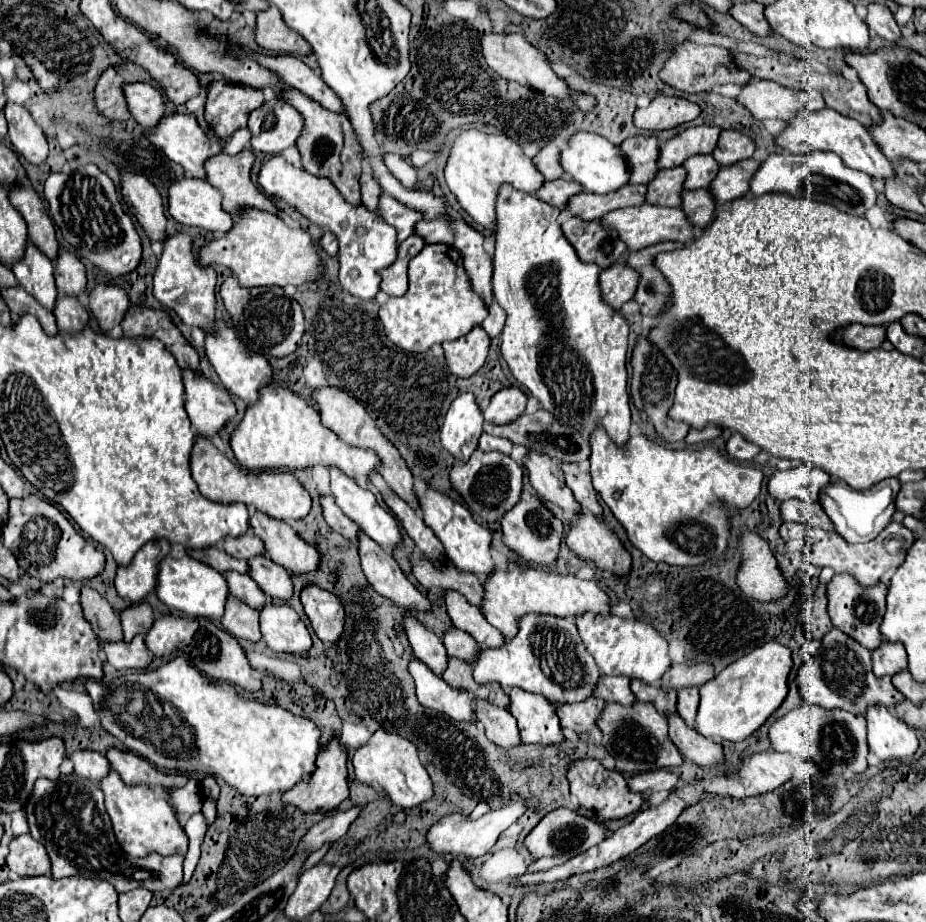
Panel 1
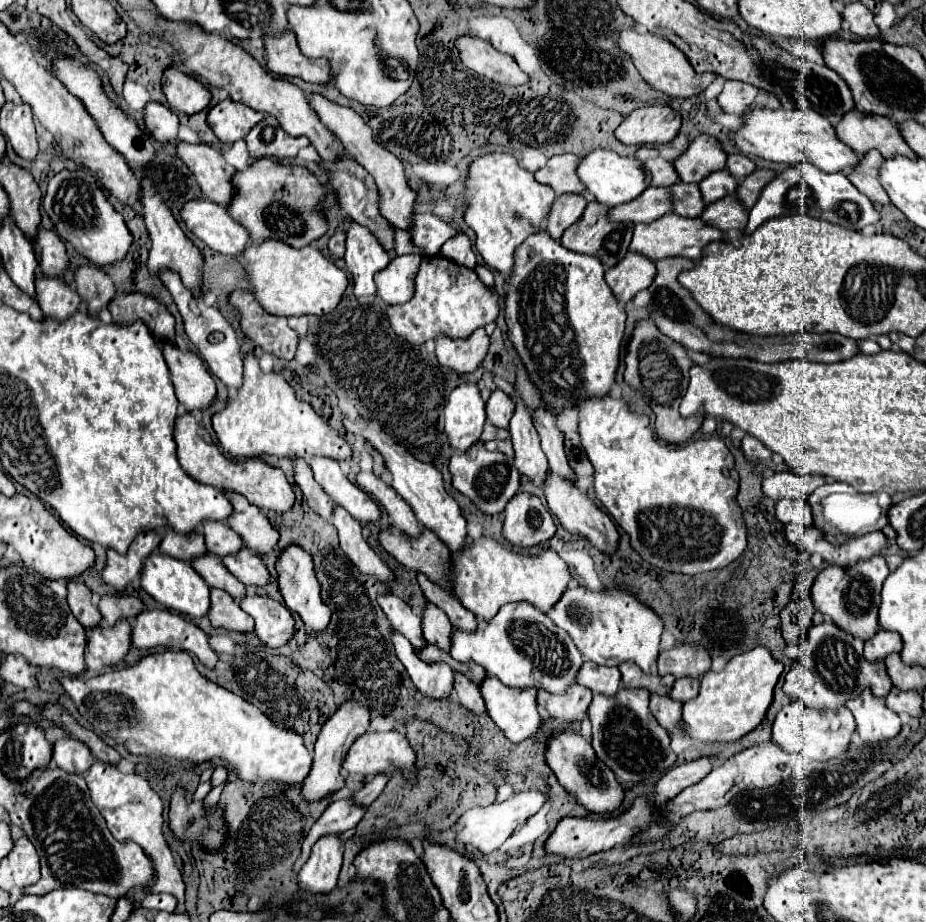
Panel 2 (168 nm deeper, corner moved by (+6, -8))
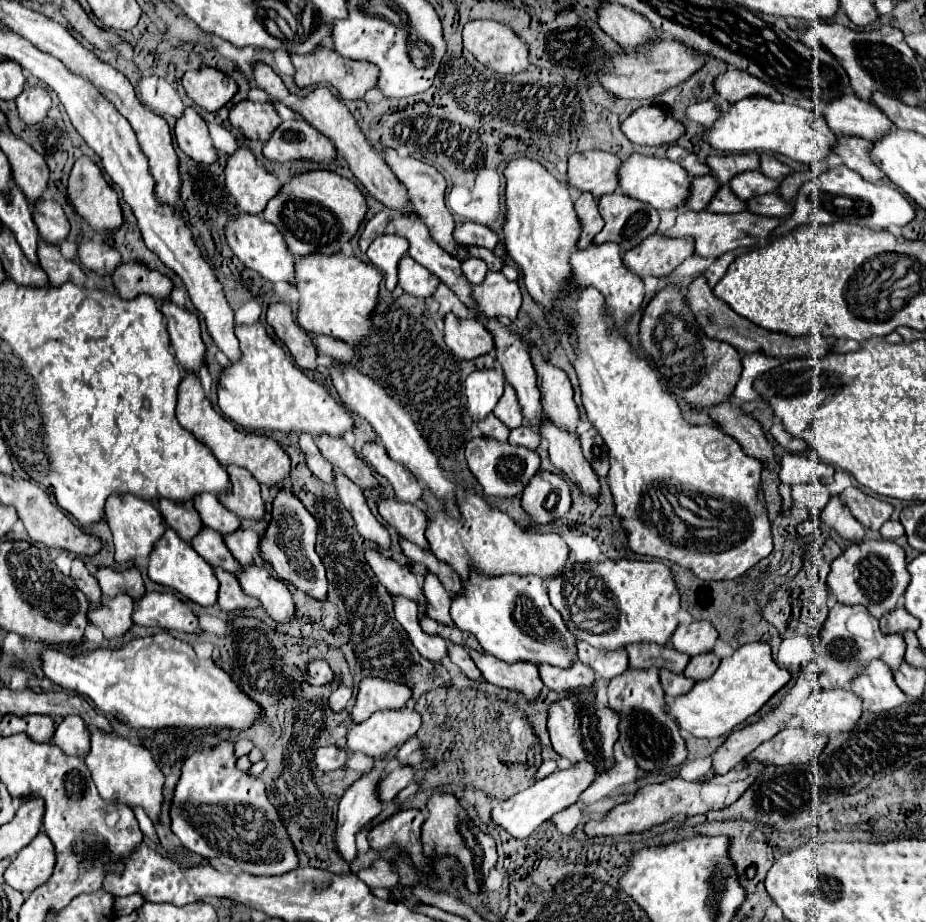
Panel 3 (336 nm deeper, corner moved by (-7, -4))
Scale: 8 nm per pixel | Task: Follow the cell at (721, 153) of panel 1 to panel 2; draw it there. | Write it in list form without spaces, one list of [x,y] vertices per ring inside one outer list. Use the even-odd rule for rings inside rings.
[[[731,154],[731,156],[727,156],[727,170],[729,170],[735,178],[739,178],[739,180],[743,180],[743,178],[745,178],[747,174],[751,174],[755,168],[757,168],[755,162],[753,162],[751,158],[743,156],[743,154]]]

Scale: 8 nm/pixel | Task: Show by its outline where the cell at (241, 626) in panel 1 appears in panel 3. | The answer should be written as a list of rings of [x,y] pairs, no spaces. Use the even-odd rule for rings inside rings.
[[[216,568],[216,578],[220,582],[220,592],[218,592],[218,606],[224,612],[232,610],[254,610],[260,608],[260,600],[246,596],[238,584],[238,578],[234,574],[224,572],[222,568]]]

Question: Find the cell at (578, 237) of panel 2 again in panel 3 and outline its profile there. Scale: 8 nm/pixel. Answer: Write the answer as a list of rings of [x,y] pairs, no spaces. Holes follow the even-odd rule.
[[[622,192],[602,196],[598,200],[598,208],[604,218],[604,228],[592,244],[614,242],[624,254],[636,248],[644,238],[648,238],[648,234],[656,234],[658,230],[658,210]]]

